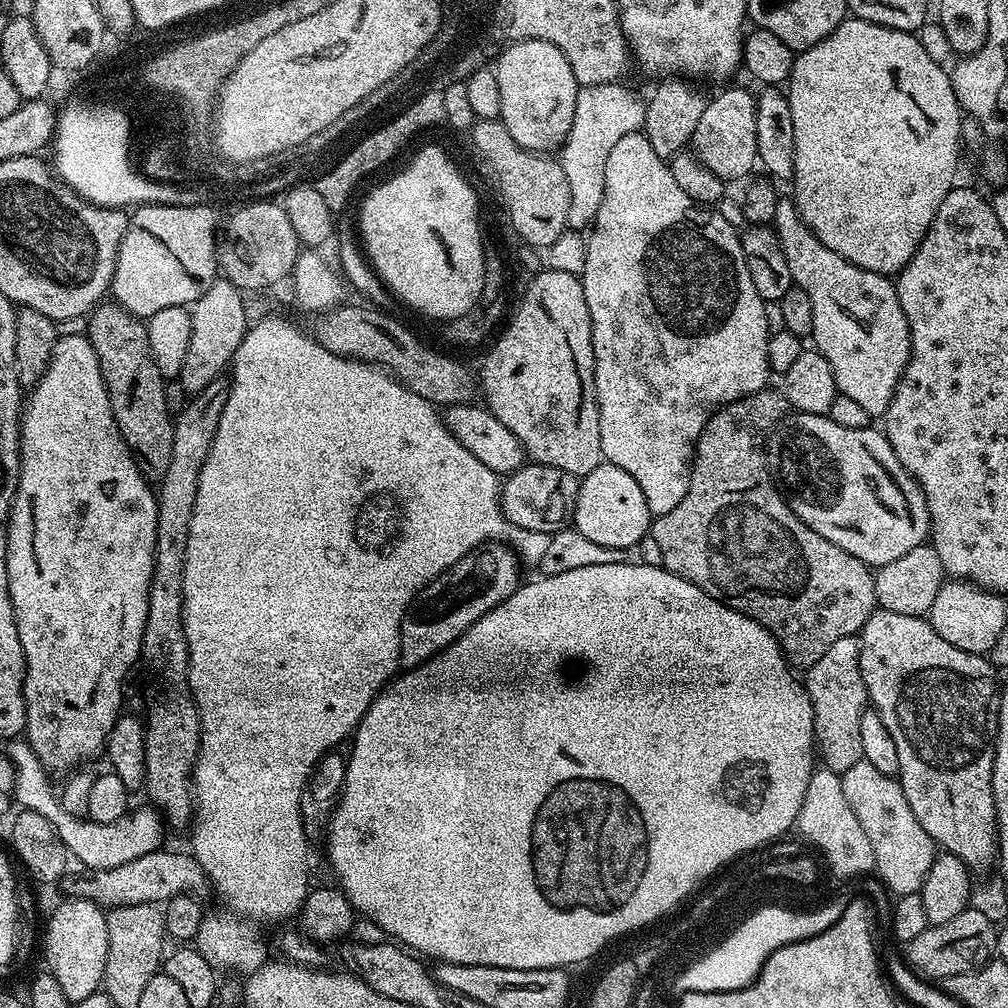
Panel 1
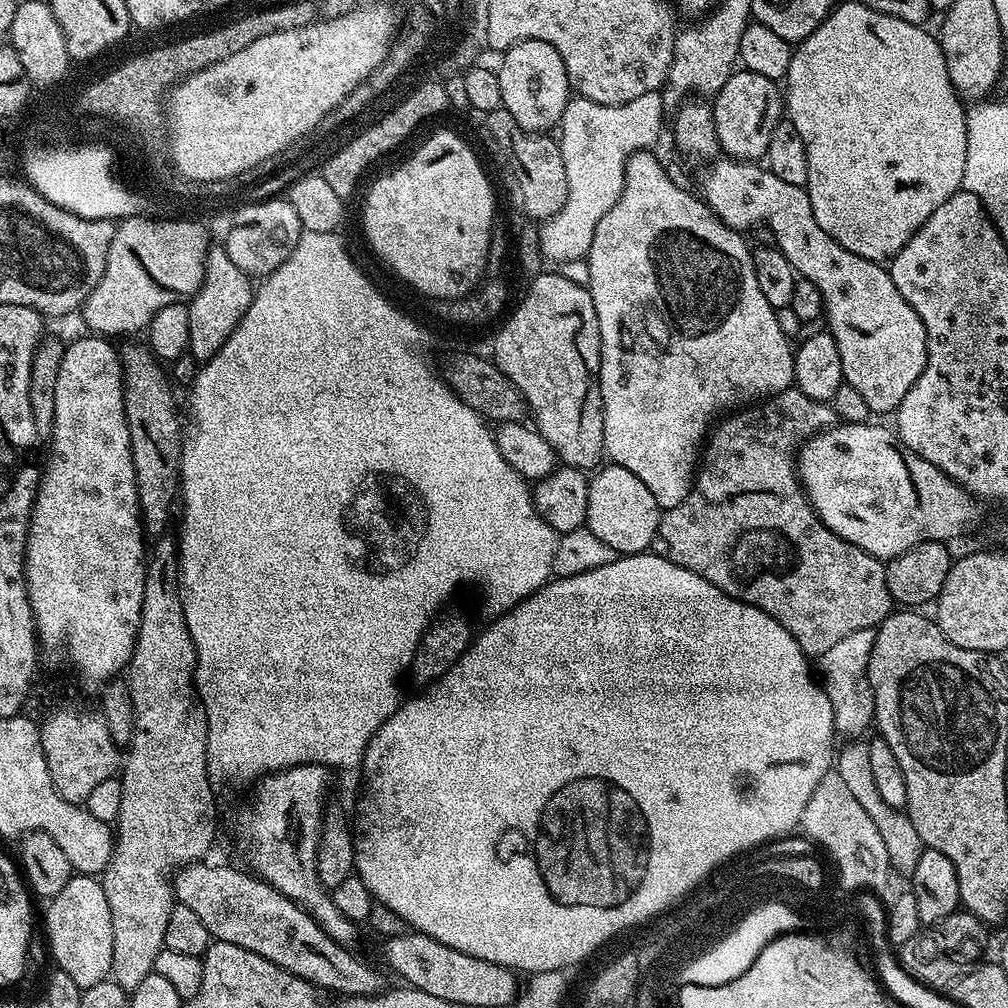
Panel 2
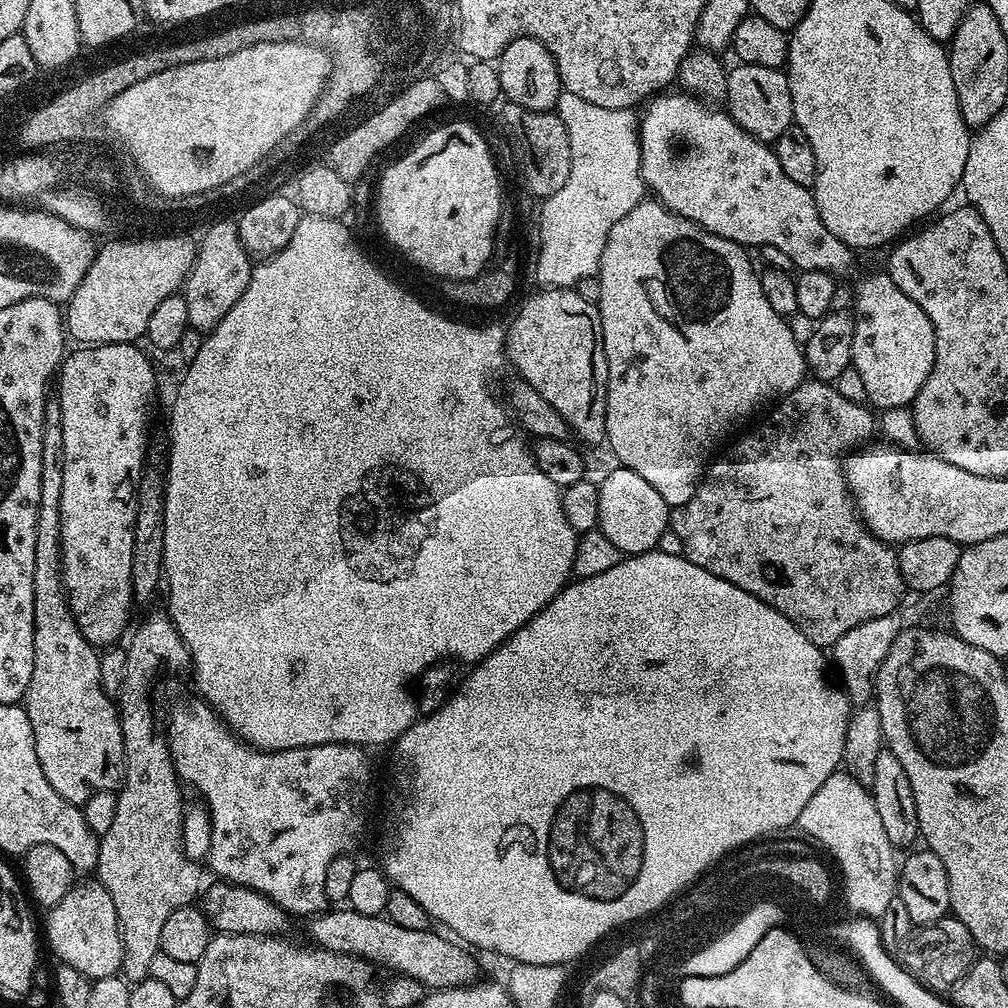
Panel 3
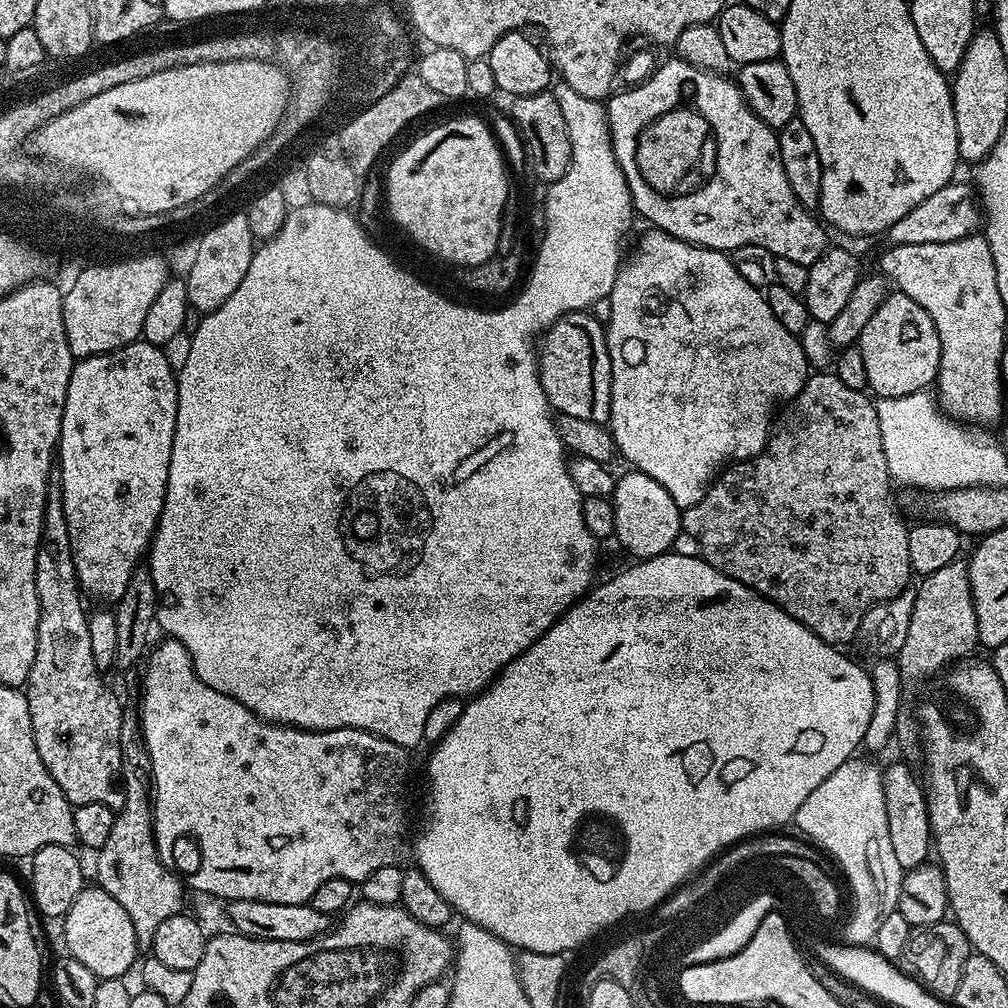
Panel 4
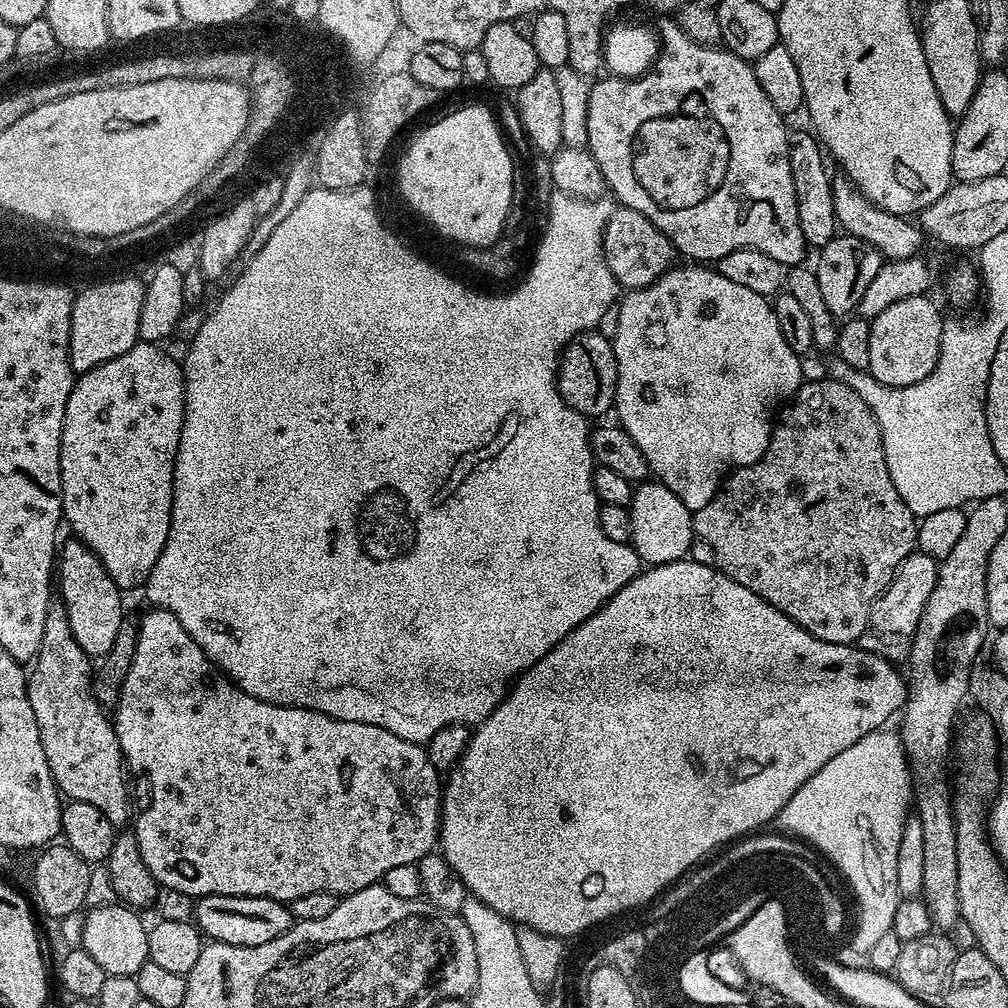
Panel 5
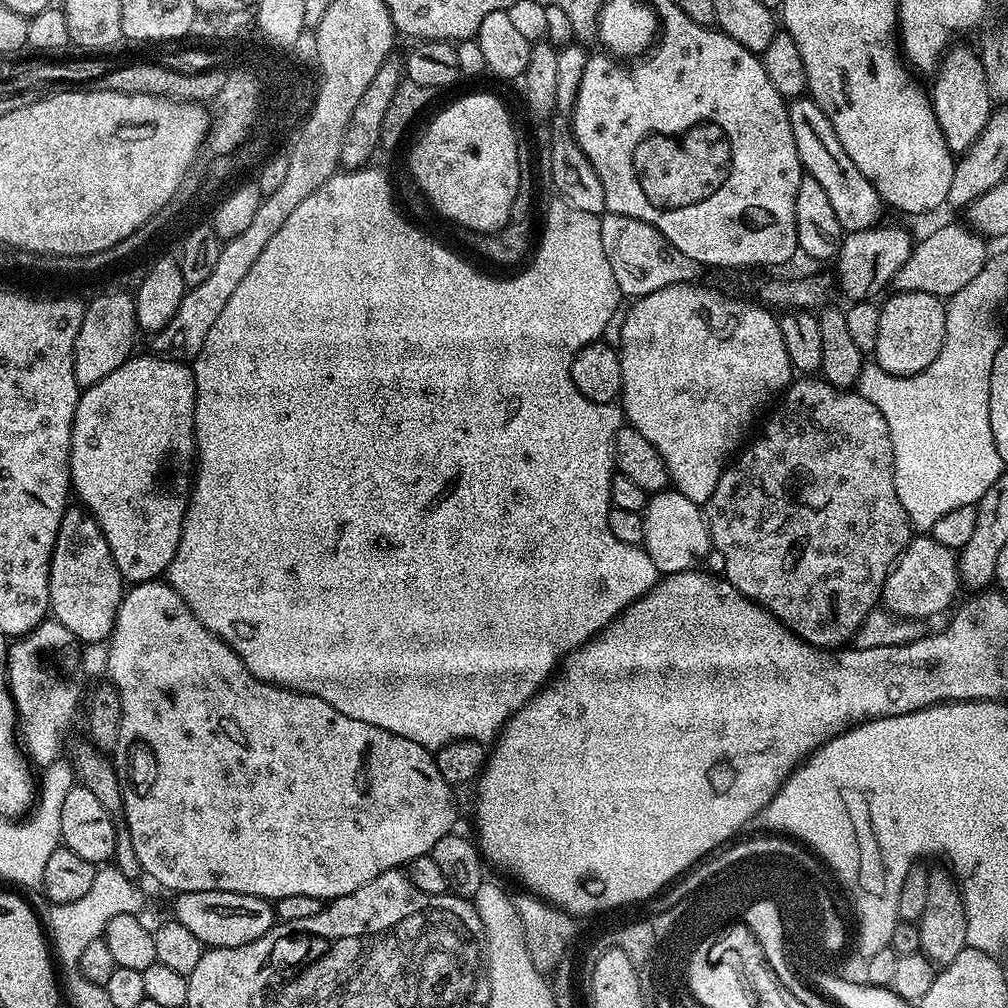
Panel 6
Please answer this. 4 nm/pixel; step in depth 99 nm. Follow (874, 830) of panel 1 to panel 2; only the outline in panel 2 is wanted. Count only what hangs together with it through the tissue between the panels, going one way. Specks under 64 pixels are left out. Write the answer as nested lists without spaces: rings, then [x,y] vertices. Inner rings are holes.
[[[848,742],[845,744],[848,745],[844,749],[841,747],[835,757],[834,770],[840,775],[842,782],[846,782],[847,788],[854,793],[854,798],[862,805],[862,810],[866,810],[866,814],[870,814],[874,826],[878,826],[878,834],[882,834],[882,842],[886,846],[889,865],[895,871],[897,868],[904,874],[911,874],[914,866],[918,866],[918,858],[922,851],[918,830],[914,830],[910,818],[901,809],[891,808],[886,806],[886,802],[882,802],[882,794],[878,794],[878,786],[874,786],[874,773],[870,771],[870,754],[867,743]]]

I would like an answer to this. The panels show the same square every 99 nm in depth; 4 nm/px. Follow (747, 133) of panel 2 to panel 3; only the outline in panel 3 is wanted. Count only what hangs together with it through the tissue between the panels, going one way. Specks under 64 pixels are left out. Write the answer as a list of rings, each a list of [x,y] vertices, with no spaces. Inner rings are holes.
[[[737,63],[728,68],[728,99],[726,111],[754,138],[775,142],[786,129],[793,127],[792,99],[787,71],[770,66]]]

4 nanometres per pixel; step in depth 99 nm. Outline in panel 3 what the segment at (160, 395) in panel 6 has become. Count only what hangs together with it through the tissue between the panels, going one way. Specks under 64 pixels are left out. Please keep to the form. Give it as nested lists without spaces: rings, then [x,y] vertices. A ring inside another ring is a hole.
[[[135,343],[131,344],[93,344],[91,346],[80,346],[75,350],[77,352],[69,351],[64,357],[64,362],[60,366],[58,373],[58,384],[60,380],[60,393],[58,399],[60,402],[60,413],[62,414],[62,446],[64,447],[64,469],[62,470],[62,502],[60,503],[60,510],[62,512],[62,534],[60,535],[60,545],[62,546],[62,562],[61,567],[64,574],[64,591],[68,597],[68,604],[72,607],[72,613],[76,619],[76,624],[80,628],[80,632],[88,639],[94,646],[112,646],[117,643],[116,640],[124,632],[124,627],[128,624],[128,611],[134,608],[132,602],[132,587],[130,586],[130,558],[134,550],[134,518],[136,517],[136,486],[140,479],[141,472],[146,467],[144,455],[148,452],[148,407],[152,404],[152,399],[156,396],[156,368],[148,361],[148,356],[142,349],[136,348]]]

